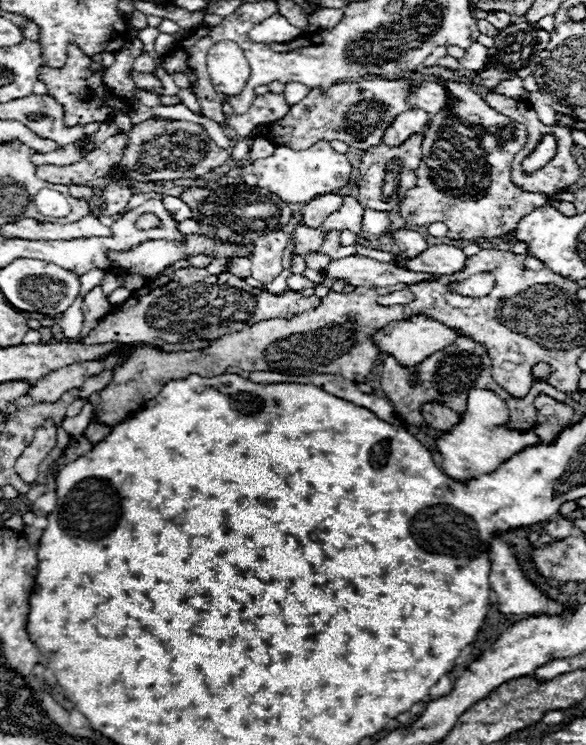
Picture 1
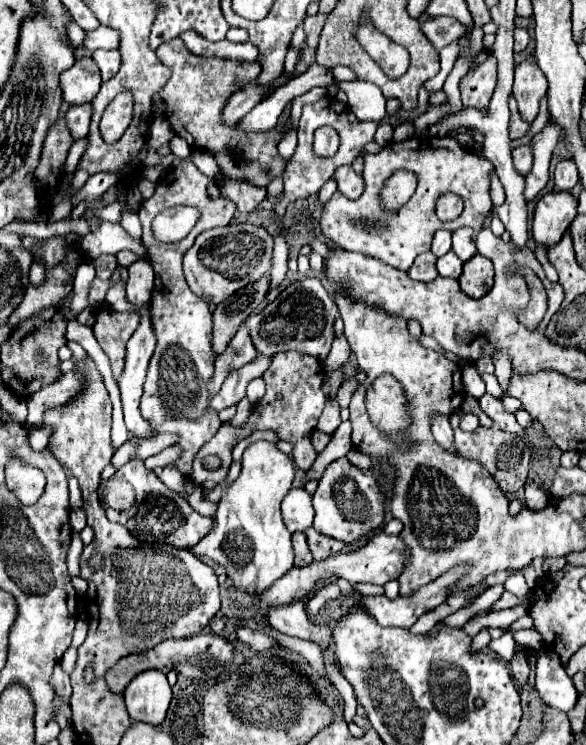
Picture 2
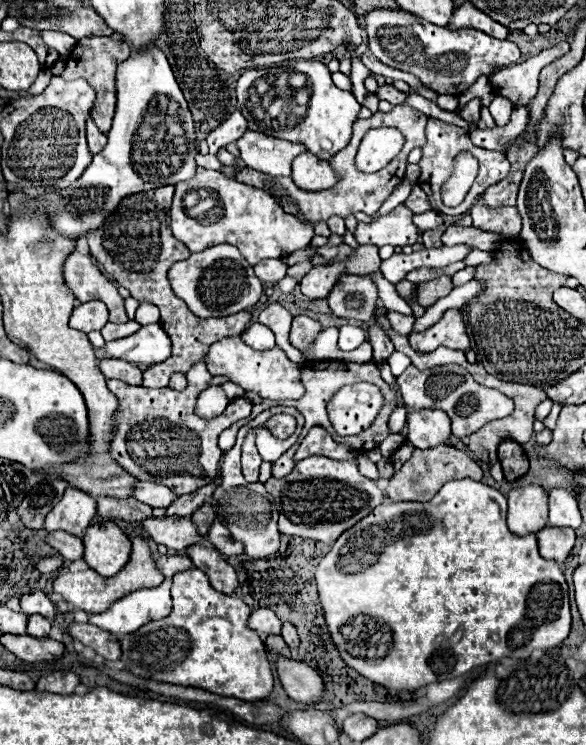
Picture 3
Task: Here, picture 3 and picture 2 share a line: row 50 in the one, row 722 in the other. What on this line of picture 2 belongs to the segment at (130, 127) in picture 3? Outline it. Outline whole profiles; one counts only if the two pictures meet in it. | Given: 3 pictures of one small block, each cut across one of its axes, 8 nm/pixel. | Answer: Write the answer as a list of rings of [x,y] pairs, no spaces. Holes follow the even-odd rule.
[[[146,670],[126,686],[124,700],[130,720],[160,726],[172,700],[172,688],[164,672]]]

